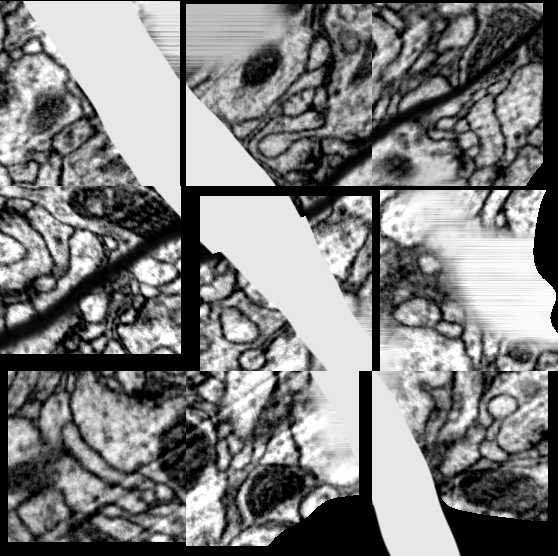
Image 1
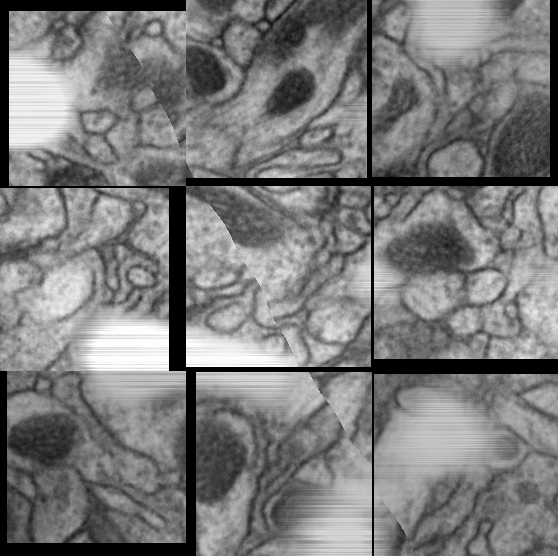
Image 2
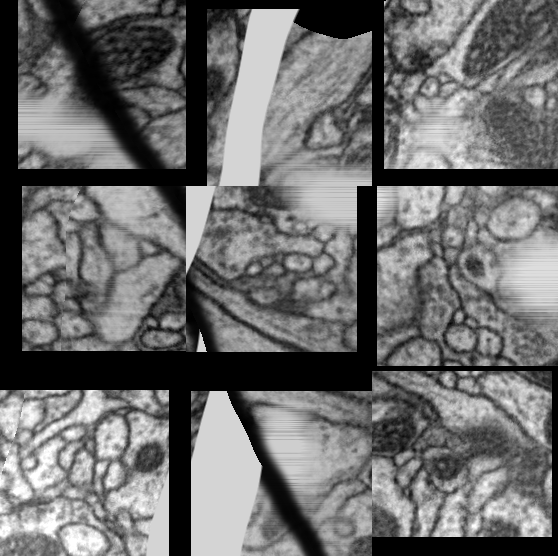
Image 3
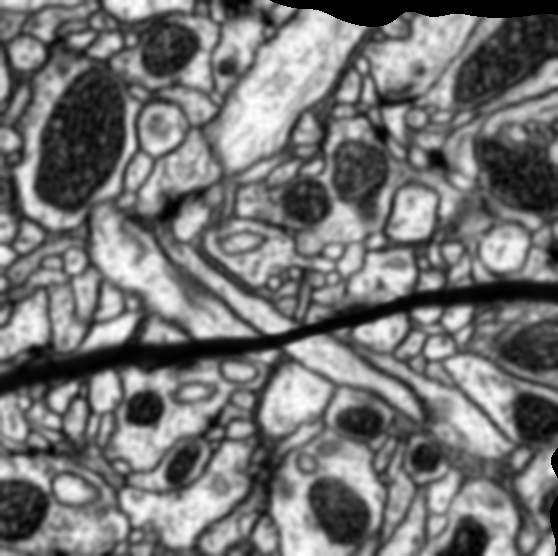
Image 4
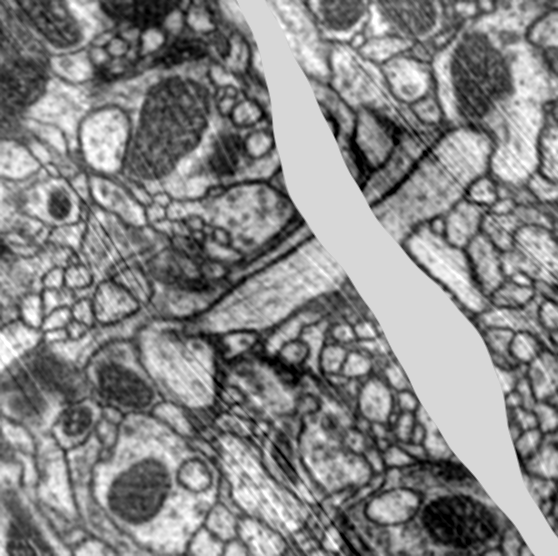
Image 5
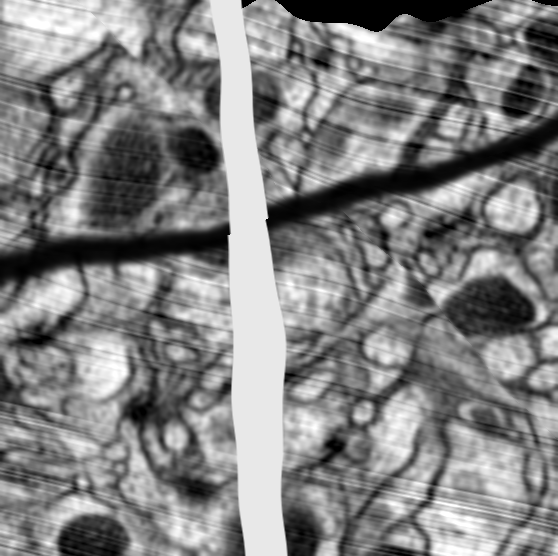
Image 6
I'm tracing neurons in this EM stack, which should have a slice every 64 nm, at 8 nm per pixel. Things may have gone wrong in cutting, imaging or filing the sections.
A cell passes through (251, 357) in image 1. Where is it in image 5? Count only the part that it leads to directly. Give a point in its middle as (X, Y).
(231, 396)

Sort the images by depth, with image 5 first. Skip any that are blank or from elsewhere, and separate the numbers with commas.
5, 3, 4, 6, 2, 1

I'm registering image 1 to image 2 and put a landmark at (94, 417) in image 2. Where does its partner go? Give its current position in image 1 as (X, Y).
(81, 438)

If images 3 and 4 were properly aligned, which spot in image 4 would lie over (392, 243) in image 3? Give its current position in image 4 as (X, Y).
(383, 252)

